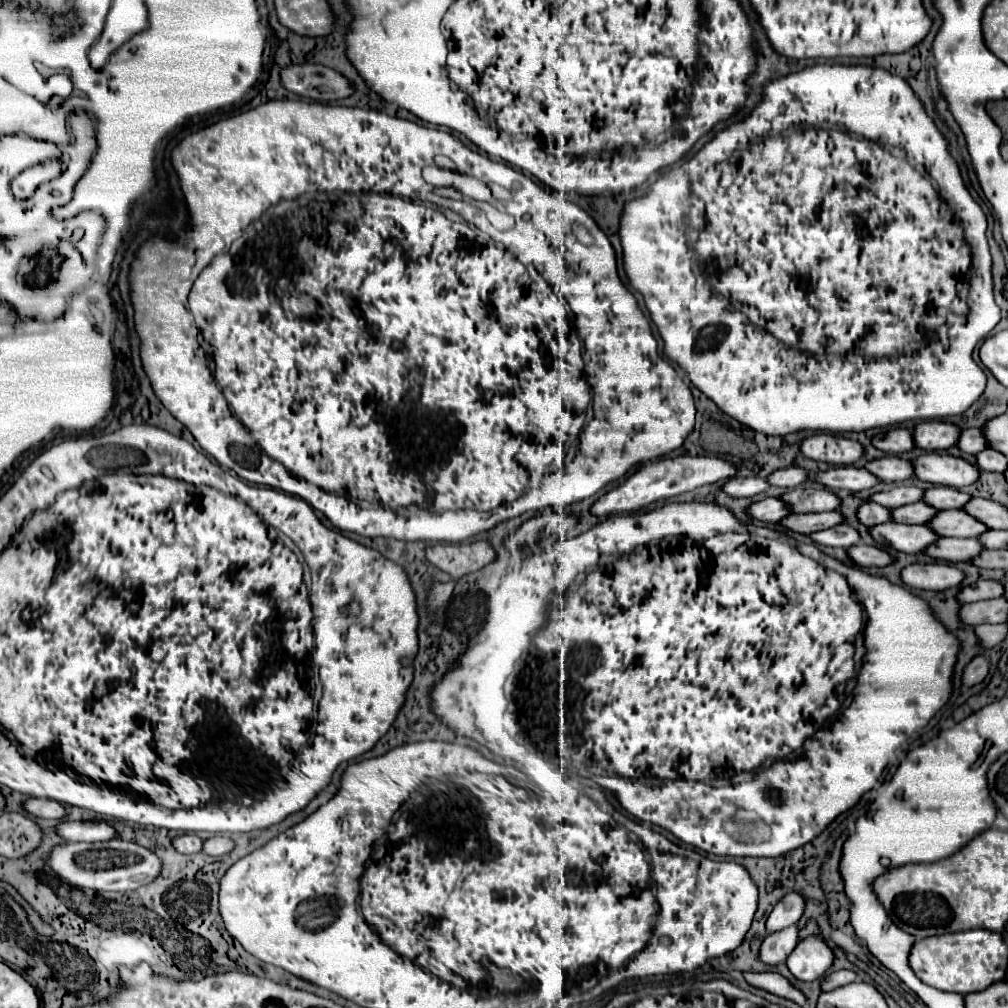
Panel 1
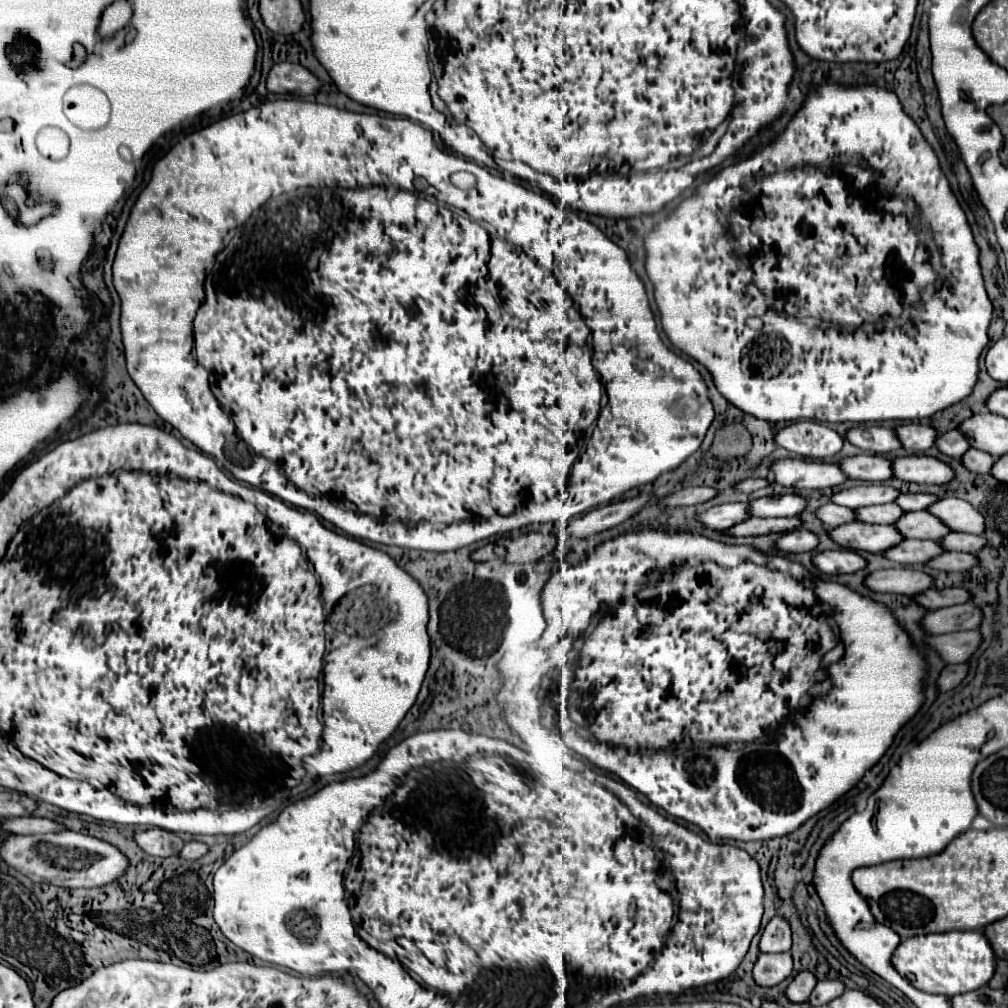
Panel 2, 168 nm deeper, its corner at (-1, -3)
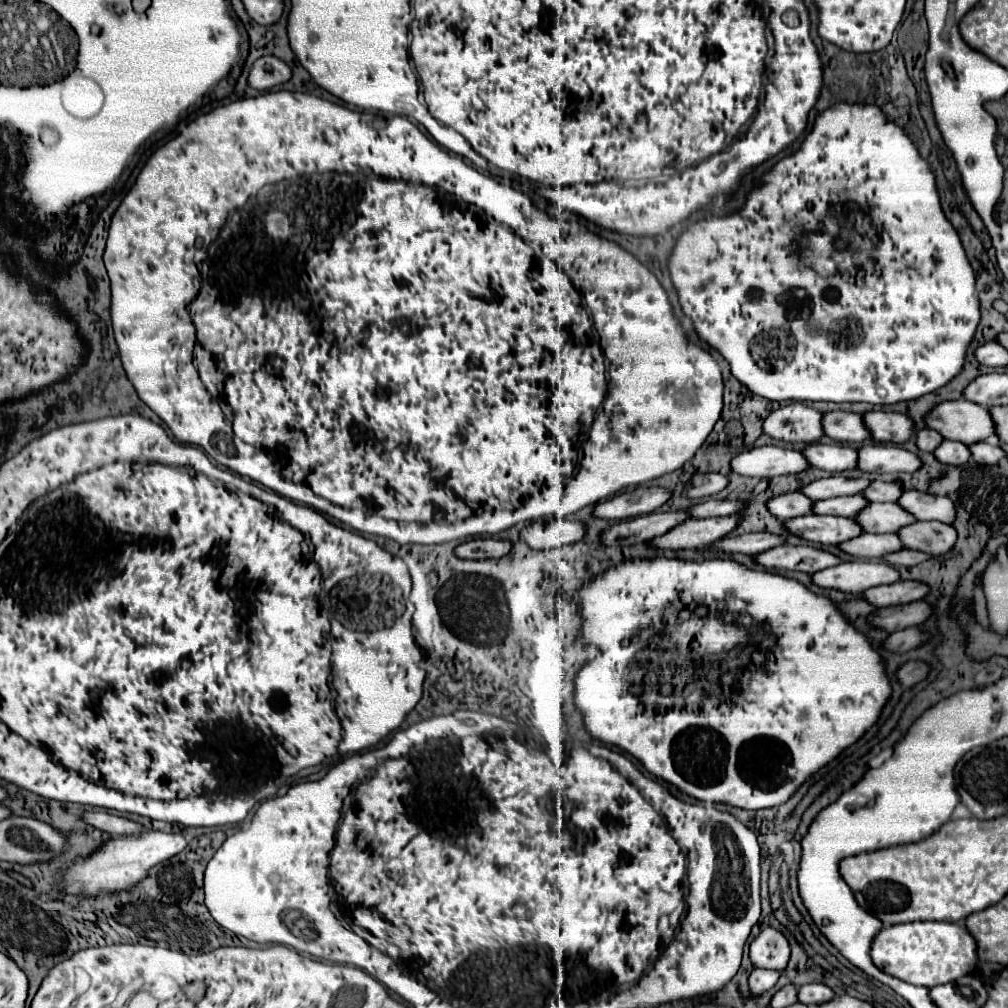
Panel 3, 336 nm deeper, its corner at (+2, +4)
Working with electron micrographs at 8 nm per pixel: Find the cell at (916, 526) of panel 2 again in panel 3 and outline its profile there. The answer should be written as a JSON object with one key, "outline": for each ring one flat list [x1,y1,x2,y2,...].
{"outline":[[871,502,857,518,855,518,865,532,899,532,899,528,913,524,915,518,899,504,879,504]]}

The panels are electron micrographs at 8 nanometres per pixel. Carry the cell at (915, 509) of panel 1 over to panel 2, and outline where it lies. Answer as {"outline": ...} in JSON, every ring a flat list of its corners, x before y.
{"outline":[[894,503,884,505,870,505,870,507,858,507,854,509,854,517,862,523,894,523,902,515,900,507,894,507]]}

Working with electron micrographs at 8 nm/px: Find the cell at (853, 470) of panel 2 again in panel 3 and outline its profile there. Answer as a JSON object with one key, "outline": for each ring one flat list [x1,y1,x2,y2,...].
{"outline":[[811,444,803,450,809,464,827,472,845,472,857,468,857,448,855,446,837,446,837,444]]}

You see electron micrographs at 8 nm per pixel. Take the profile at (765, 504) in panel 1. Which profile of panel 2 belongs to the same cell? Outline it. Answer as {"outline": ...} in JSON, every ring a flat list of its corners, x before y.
{"outline":[[732,503,732,505,716,505,696,515,696,521,702,523,706,529,728,529,732,523,740,523,748,519,748,505,746,503]]}

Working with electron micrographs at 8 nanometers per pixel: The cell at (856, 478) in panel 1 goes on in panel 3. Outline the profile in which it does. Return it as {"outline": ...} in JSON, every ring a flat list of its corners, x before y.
{"outline":[[761,446,749,452,743,452,731,460,731,468,743,476,759,476,759,478,775,478,787,474,799,474,811,464,799,450,777,448,777,446]]}

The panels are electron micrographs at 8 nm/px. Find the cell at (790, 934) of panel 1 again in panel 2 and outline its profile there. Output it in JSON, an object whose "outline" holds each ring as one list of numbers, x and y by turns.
{"outline":[[760,955,754,965,754,981,760,987,774,987,792,973,792,955]]}

